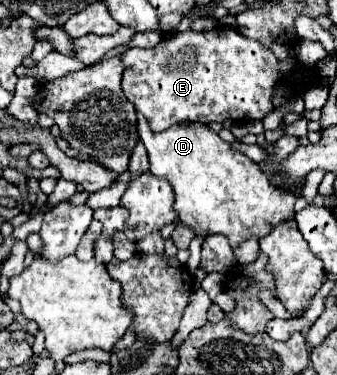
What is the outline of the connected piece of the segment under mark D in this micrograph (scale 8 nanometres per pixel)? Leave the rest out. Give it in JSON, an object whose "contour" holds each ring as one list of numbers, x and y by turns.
{"contour":[[137,114,137,130,139,130,139,140,145,144,149,162,151,162,151,172,155,176,163,176,169,180,175,192,175,210,179,212,179,218,193,226,195,232,207,230,209,234,225,234,231,242,231,248,239,246,239,242,247,238,263,238,275,224,289,220,295,204,295,194,291,190,281,190,271,184,267,174,255,164,251,158,247,158,241,152,235,152,229,142,221,140,217,132,213,132,205,124,193,124,193,122,183,122,175,124,163,132,153,132,149,128,149,122,143,114]]}

